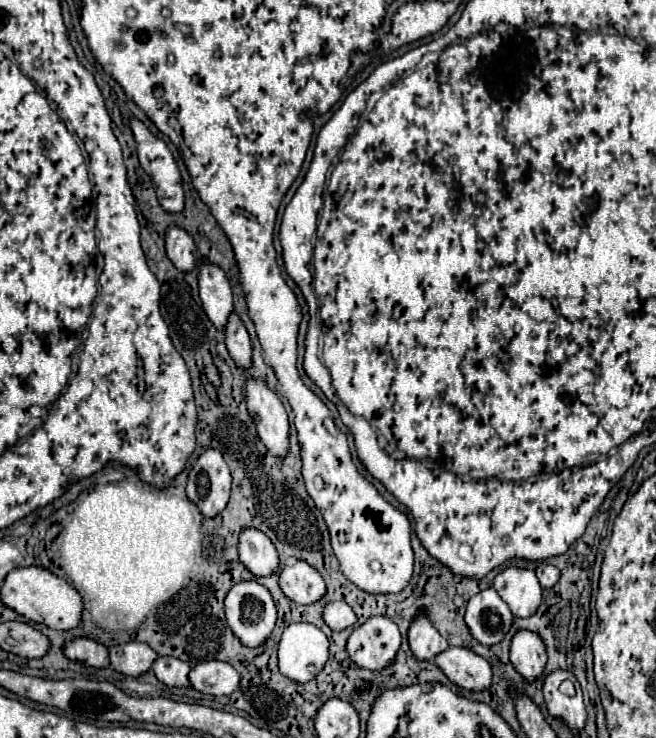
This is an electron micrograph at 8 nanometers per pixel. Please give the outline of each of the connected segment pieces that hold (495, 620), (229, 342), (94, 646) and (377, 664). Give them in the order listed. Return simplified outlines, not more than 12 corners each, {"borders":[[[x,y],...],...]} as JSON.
{"borders":[[[490,586],[466,604],[466,626],[498,644],[512,624],[508,604]],[[236,312],[224,326],[226,346],[240,368],[252,364],[250,336]],[[90,638],[64,644],[64,656],[106,668],[108,650]],[[388,616],[352,630],[346,650],[360,668],[382,670],[400,648]]]}

